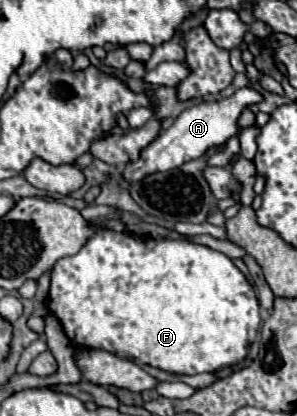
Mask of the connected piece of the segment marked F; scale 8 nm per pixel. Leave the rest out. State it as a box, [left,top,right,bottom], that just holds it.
[47,228,261,376]

